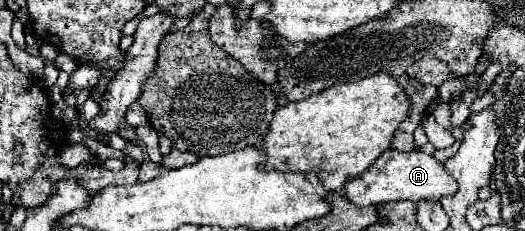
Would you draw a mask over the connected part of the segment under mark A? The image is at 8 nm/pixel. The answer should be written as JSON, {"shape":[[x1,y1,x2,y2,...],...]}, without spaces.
{"shape":[[385,150,377,162,373,162,363,174,355,178,347,178,345,182,345,196,355,206,377,206,381,202,395,202,395,200,439,200,445,194,457,192,457,182,445,174,441,162,433,156,423,154,421,150,413,152,399,152,399,150]]}

